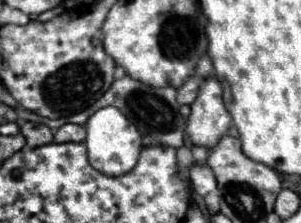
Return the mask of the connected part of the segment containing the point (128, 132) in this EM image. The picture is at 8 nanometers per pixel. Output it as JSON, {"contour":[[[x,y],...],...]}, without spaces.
{"contour":[[[103,107],[95,111],[89,117],[85,129],[87,129],[85,147],[89,151],[91,167],[95,167],[97,171],[105,175],[113,175],[113,177],[125,175],[135,167],[139,159],[139,151],[143,147],[143,137],[139,135],[139,131],[135,131],[135,125],[117,107]]]}

